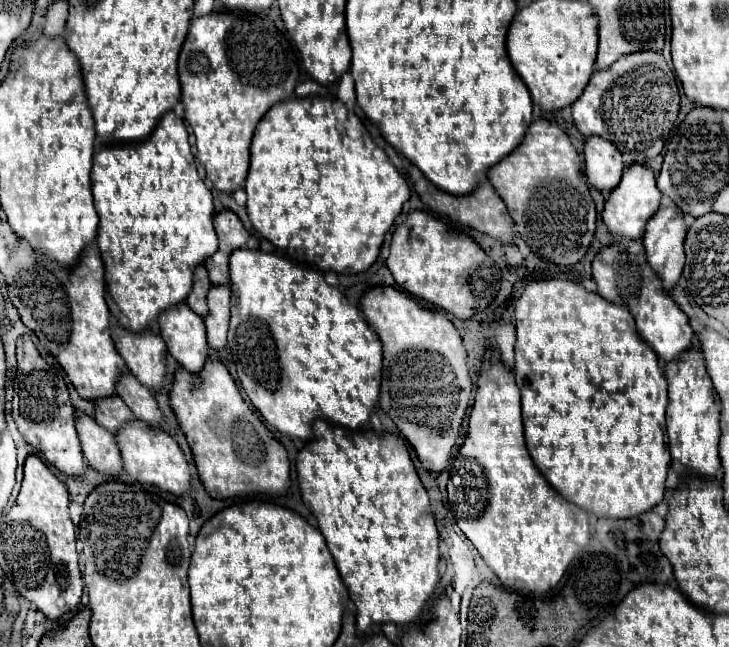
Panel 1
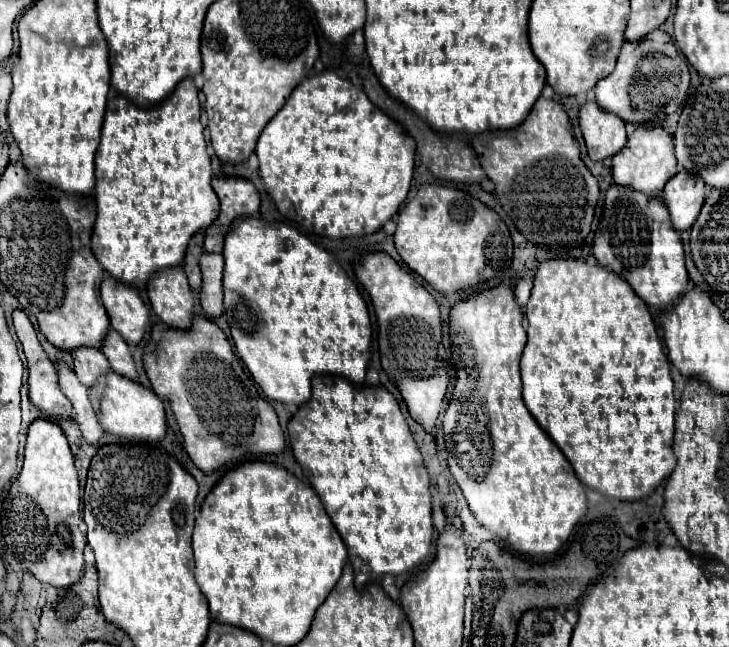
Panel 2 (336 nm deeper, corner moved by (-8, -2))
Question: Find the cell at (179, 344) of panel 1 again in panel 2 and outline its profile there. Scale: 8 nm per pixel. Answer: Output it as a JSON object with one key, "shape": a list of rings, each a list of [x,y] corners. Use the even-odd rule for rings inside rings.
{"shape":[[[167,267],[147,283],[147,295],[161,321],[175,329],[189,329],[193,319],[193,297],[183,267]]]}

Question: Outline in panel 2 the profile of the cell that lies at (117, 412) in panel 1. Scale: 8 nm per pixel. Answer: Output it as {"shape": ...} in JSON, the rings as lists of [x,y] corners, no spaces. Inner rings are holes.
{"shape":[[[77,347],[73,353],[73,371],[77,375],[77,379],[85,385],[91,387],[99,375],[107,373],[109,361],[105,359],[105,355],[101,353],[101,349],[93,349],[93,347]]]}

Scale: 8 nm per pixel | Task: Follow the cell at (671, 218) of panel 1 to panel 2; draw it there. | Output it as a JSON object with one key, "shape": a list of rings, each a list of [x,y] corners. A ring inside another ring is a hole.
{"shape":[[[679,169],[667,181],[667,187],[663,189],[663,201],[667,203],[671,223],[679,233],[687,231],[695,223],[705,201],[705,191],[707,185],[703,183],[703,179],[699,179],[699,175],[691,171]]]}

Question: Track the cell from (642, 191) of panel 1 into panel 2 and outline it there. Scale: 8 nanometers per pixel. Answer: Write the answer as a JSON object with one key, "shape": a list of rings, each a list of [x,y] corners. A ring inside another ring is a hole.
{"shape":[[[663,127],[637,129],[633,135],[629,135],[623,151],[619,151],[611,161],[613,161],[611,165],[613,181],[617,185],[637,189],[645,195],[661,195],[665,183],[677,173],[673,135],[667,133]]]}

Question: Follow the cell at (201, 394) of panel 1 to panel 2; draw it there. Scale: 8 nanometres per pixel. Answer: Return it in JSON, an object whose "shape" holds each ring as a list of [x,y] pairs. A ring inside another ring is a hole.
{"shape":[[[195,315],[187,331],[167,327],[159,321],[151,329],[151,341],[155,341],[157,345],[153,349],[153,357],[143,357],[147,377],[157,397],[169,401],[169,407],[179,425],[179,433],[183,437],[183,449],[189,453],[191,461],[201,471],[211,473],[221,465],[235,463],[243,457],[251,457],[251,455],[261,457],[265,453],[271,455],[283,451],[285,435],[281,431],[275,409],[259,393],[259,387],[255,387],[249,371],[245,369],[241,359],[233,353],[225,333],[211,319],[203,315]]]}

